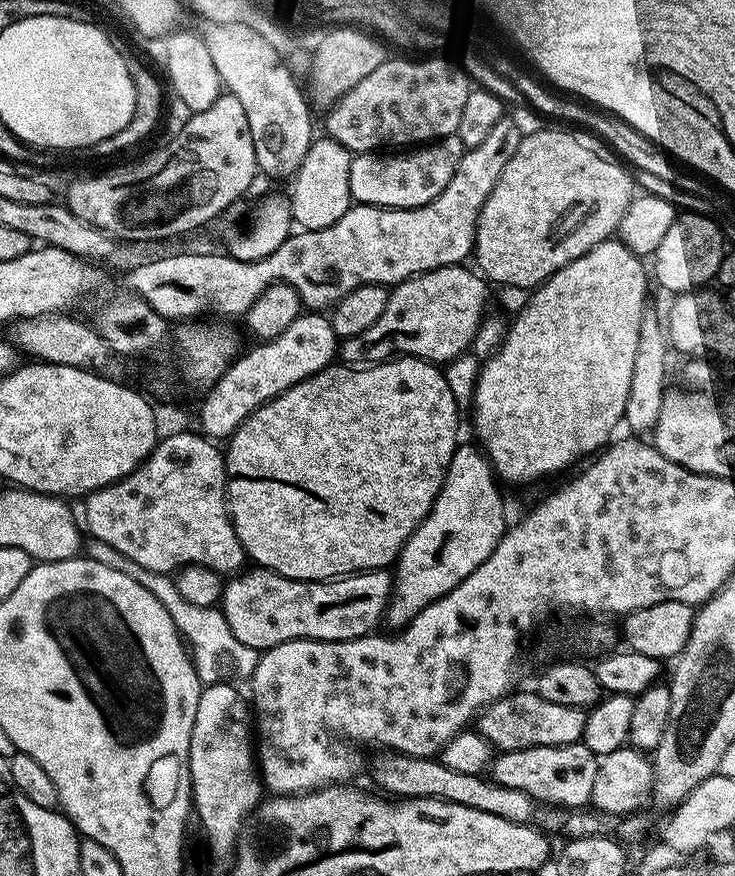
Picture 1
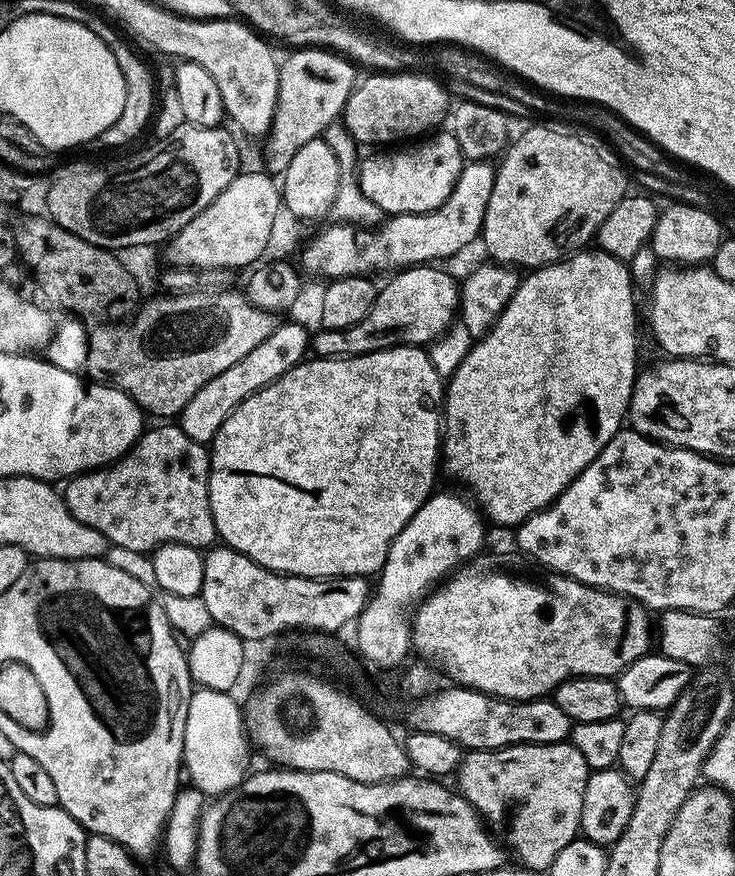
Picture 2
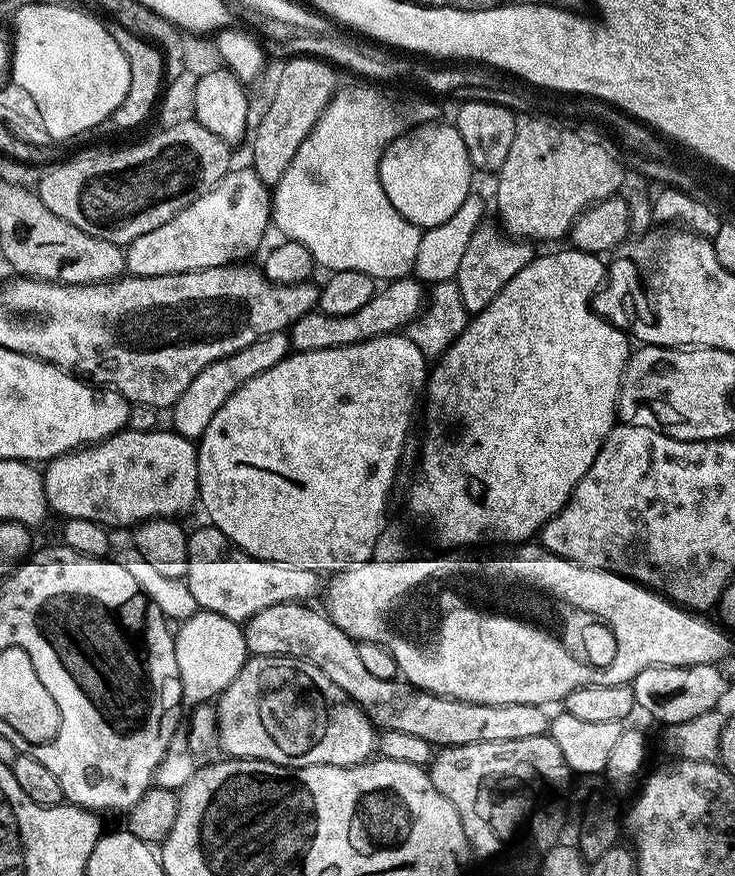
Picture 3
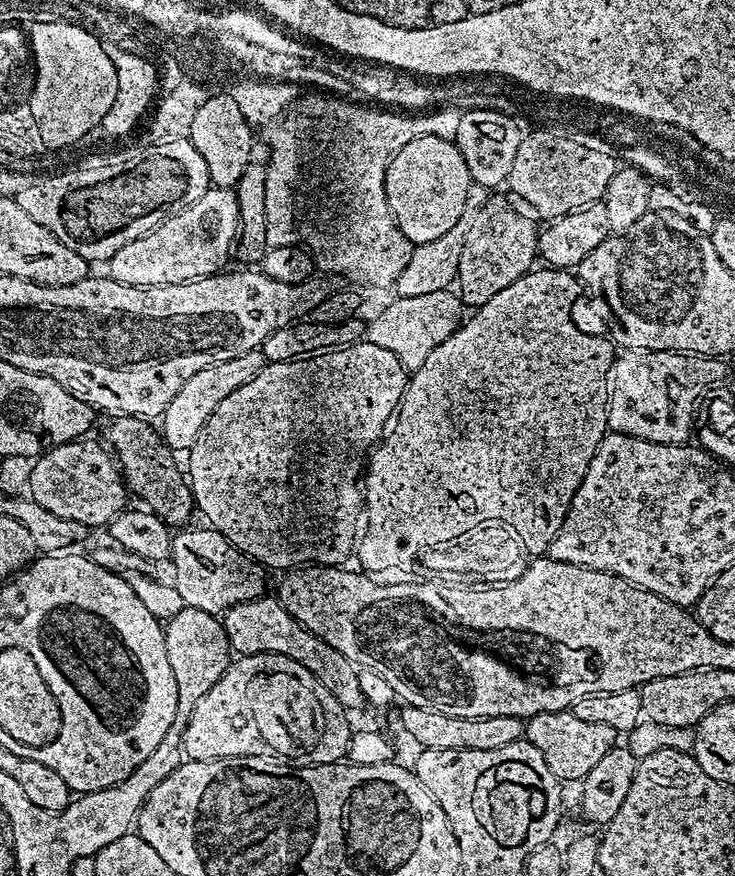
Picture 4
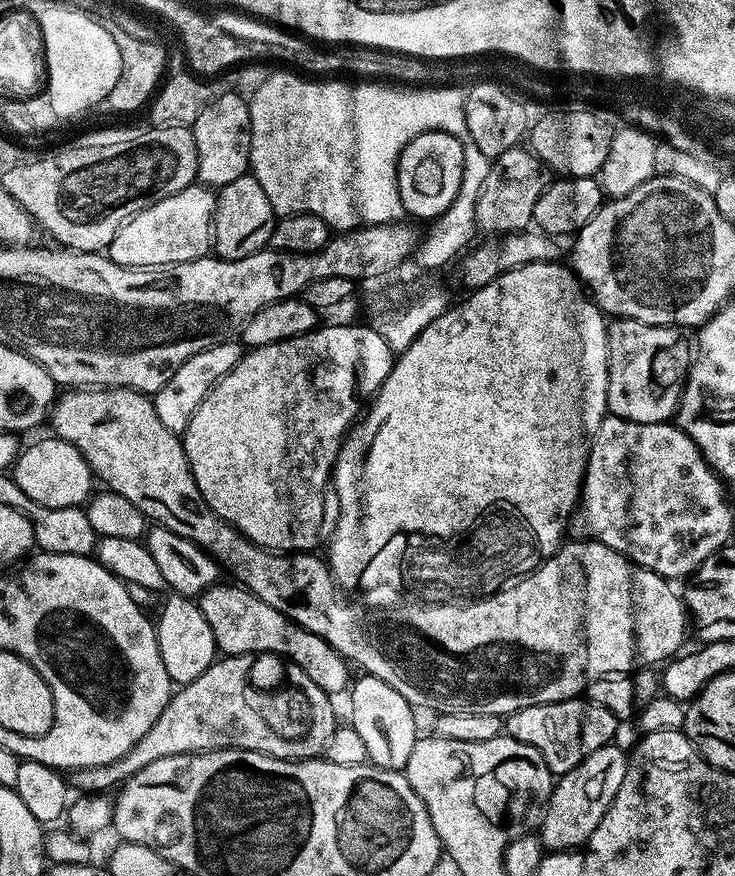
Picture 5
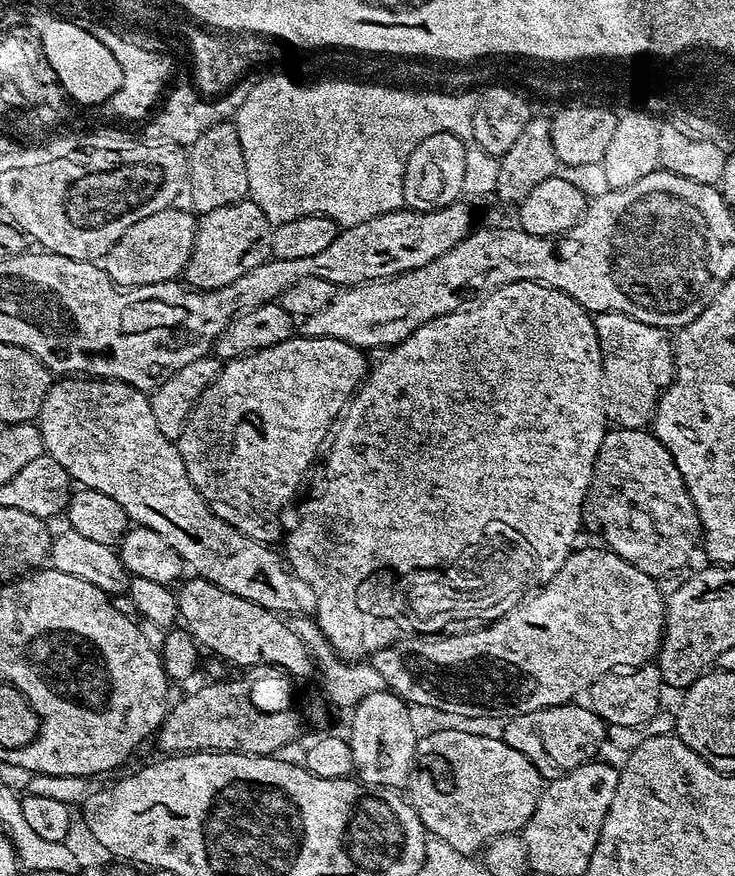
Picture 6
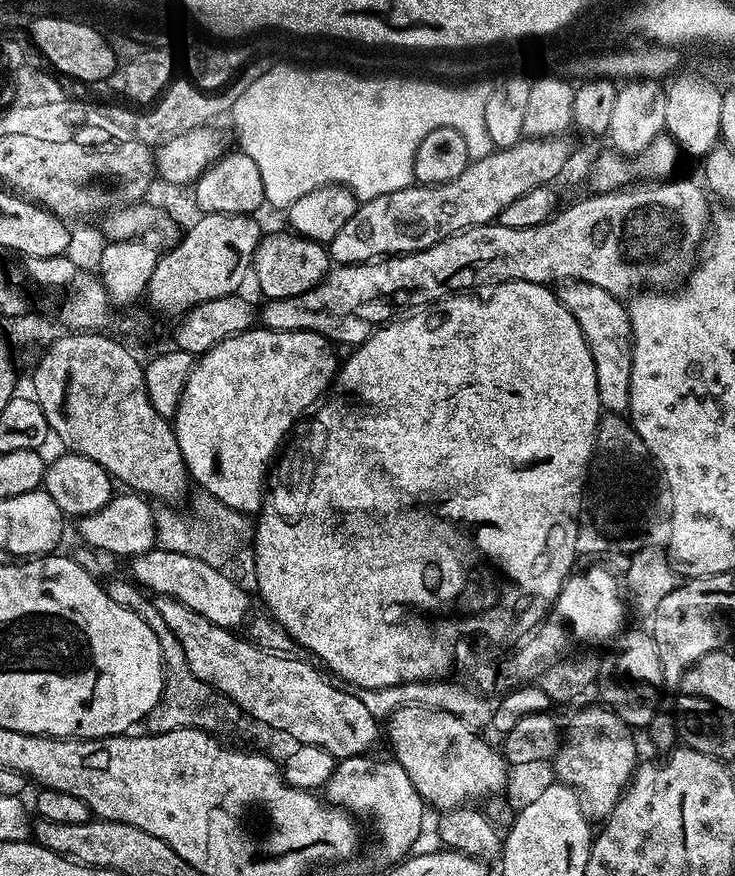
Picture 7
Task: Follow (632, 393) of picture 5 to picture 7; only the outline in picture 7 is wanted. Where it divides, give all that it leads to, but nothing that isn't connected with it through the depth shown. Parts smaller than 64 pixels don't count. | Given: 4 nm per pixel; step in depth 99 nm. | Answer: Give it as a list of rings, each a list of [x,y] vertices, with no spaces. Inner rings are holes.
[[[581,280],[575,281],[571,288],[572,293],[566,296],[566,303],[586,338],[590,358],[594,358],[594,378],[598,382],[600,407],[608,414],[627,413],[632,369],[632,323],[625,301]]]

